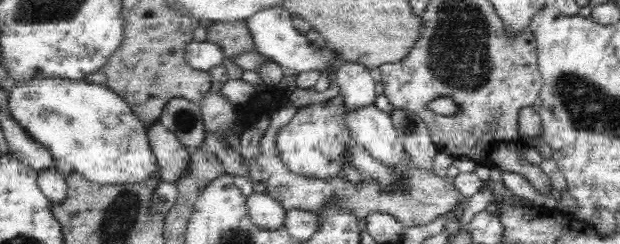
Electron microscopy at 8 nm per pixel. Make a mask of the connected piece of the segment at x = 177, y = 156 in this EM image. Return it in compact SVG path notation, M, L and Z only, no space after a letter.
M159 120L151 122L146 132L151 150L157 157L162 180L171 183L179 180L189 164L189 151Z

